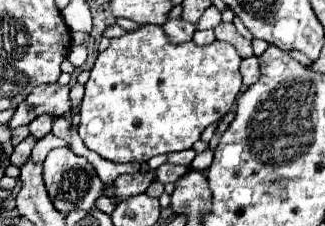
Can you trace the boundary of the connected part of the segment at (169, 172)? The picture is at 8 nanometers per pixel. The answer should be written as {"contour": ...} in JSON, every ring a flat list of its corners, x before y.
{"contour":[[165,163,165,165,161,165,161,167,155,169,155,179,157,179,159,183,173,183,173,181,177,181,181,175,185,175,187,169,189,169,189,167]]}

